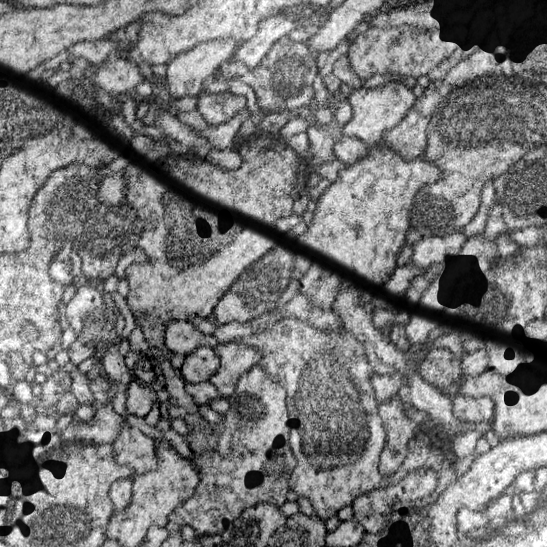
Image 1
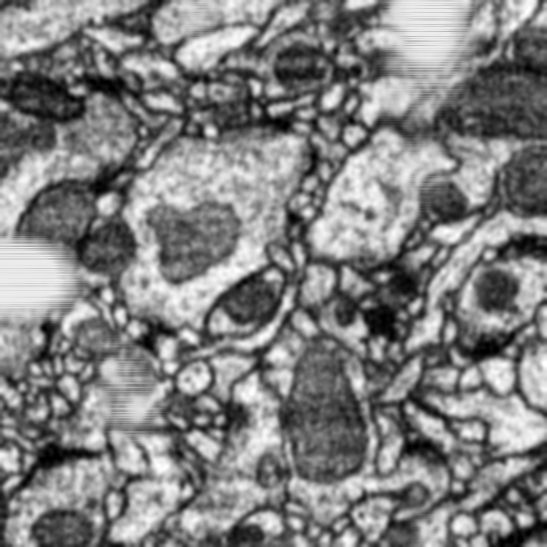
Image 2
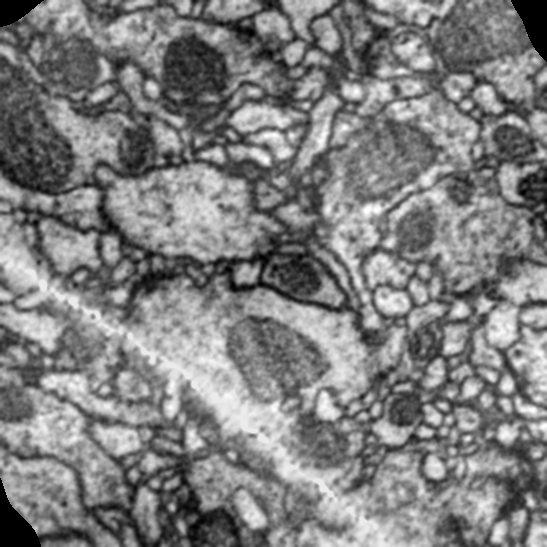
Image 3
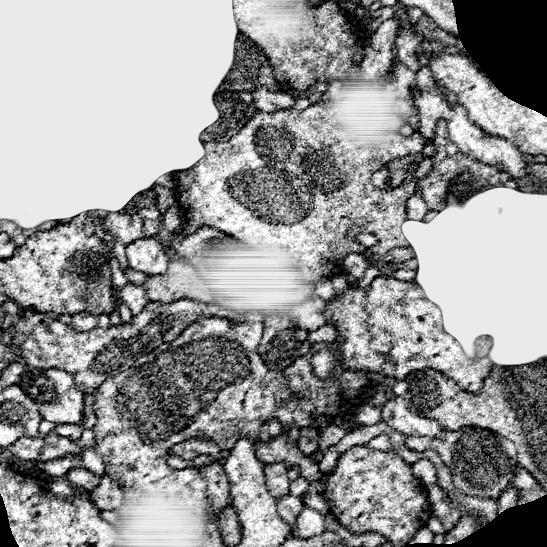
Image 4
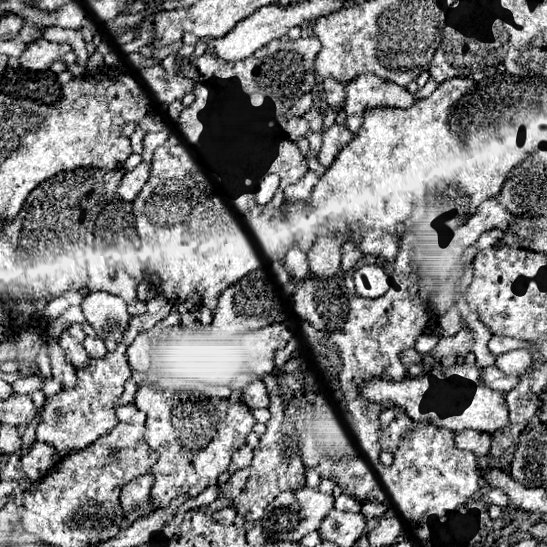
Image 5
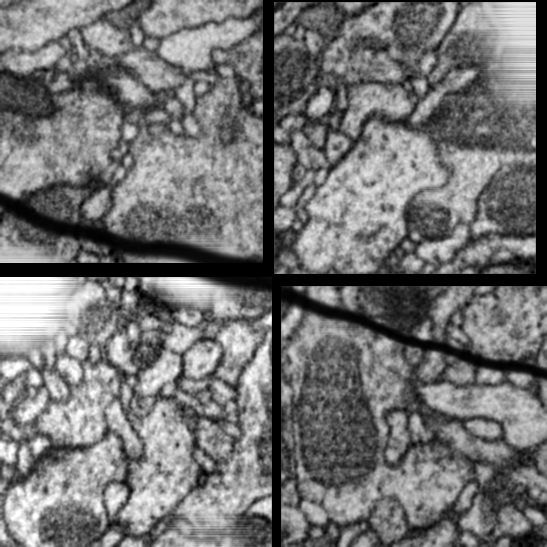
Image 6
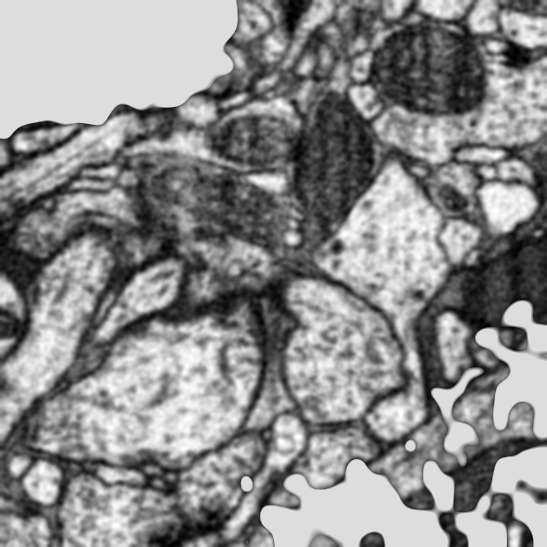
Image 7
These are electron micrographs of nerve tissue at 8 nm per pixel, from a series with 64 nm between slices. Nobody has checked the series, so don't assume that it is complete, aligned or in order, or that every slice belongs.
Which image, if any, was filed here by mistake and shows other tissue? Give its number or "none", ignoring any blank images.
7

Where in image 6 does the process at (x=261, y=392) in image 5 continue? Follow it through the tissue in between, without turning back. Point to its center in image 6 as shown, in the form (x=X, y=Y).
(x=220, y=393)

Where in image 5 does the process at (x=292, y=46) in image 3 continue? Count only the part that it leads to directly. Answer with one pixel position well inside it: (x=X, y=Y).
(x=495, y=380)

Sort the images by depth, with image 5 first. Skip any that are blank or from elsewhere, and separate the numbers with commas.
5, 4, 6, 2, 1, 3

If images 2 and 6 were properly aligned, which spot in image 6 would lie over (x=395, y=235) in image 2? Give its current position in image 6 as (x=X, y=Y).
(x=377, y=253)

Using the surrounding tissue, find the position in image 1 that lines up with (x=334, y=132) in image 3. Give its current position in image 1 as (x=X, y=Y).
(x=379, y=377)

